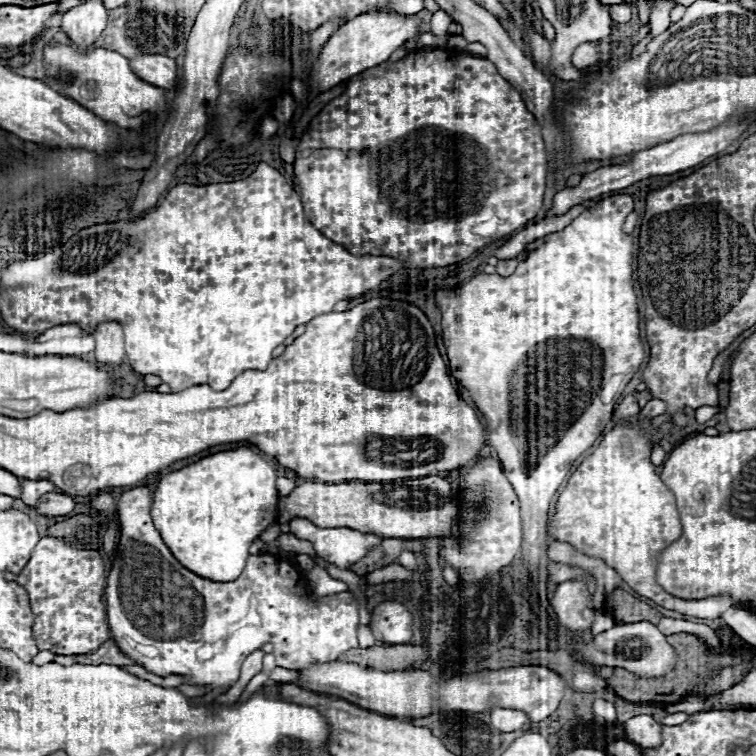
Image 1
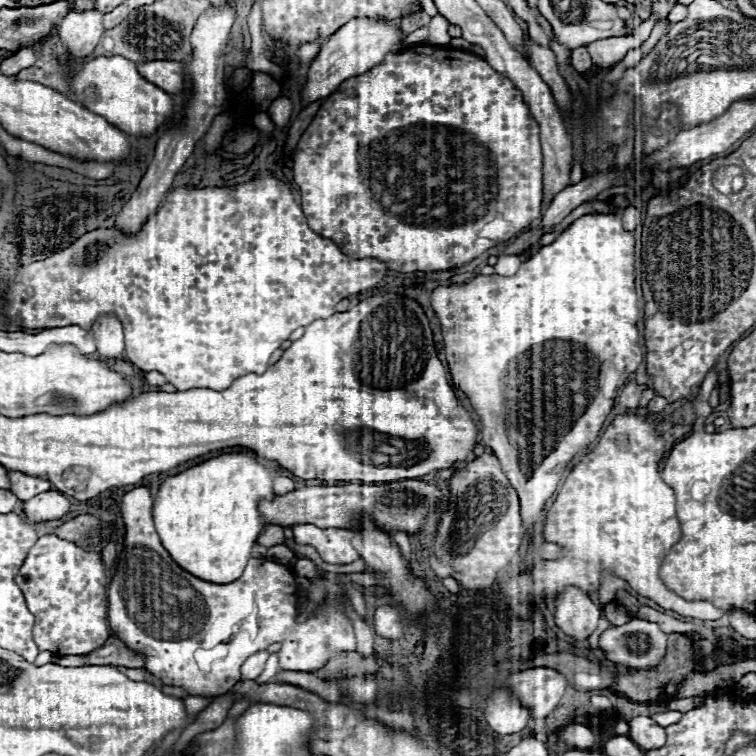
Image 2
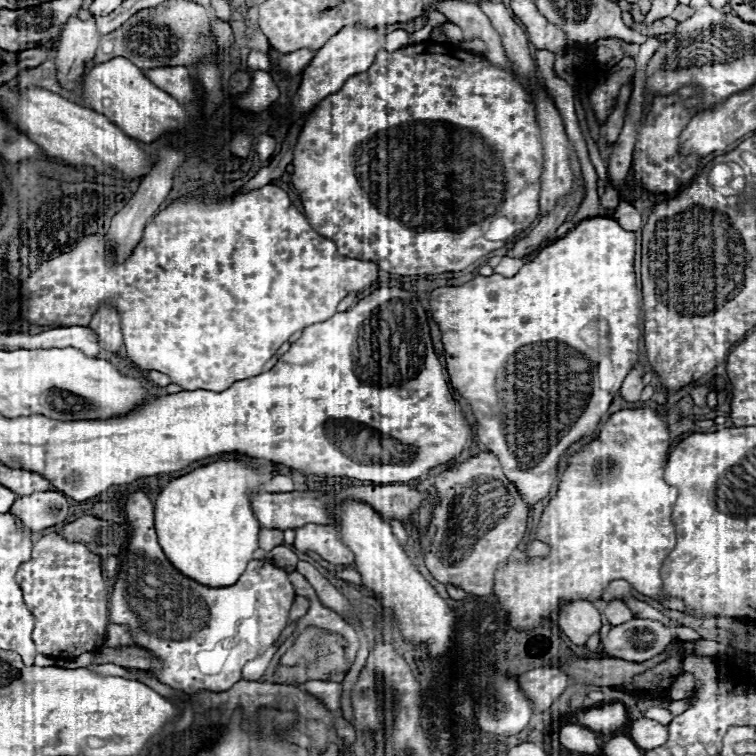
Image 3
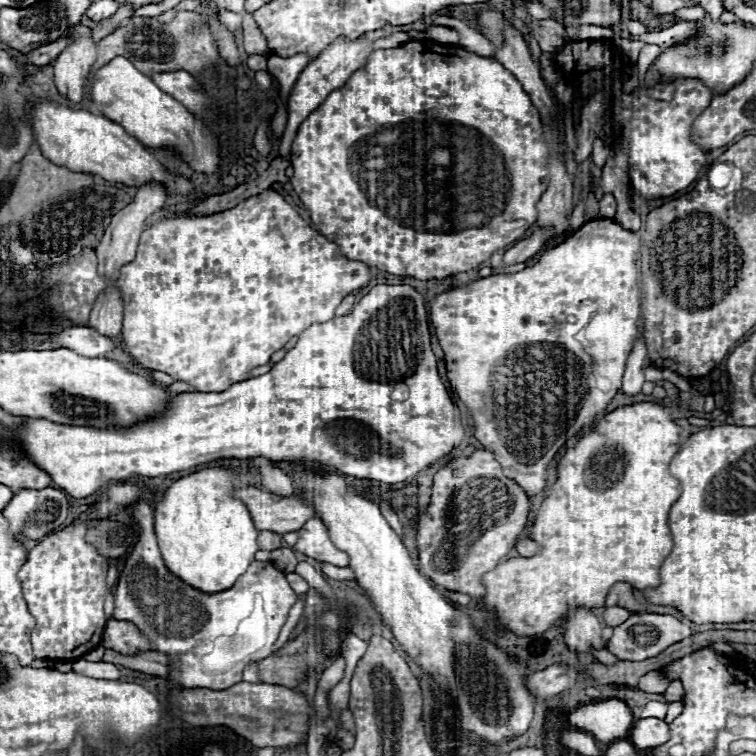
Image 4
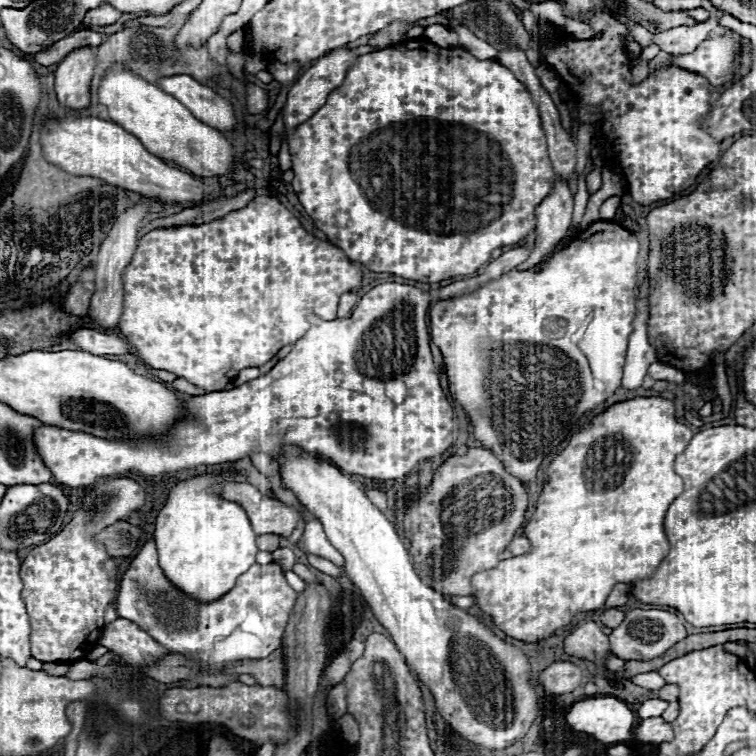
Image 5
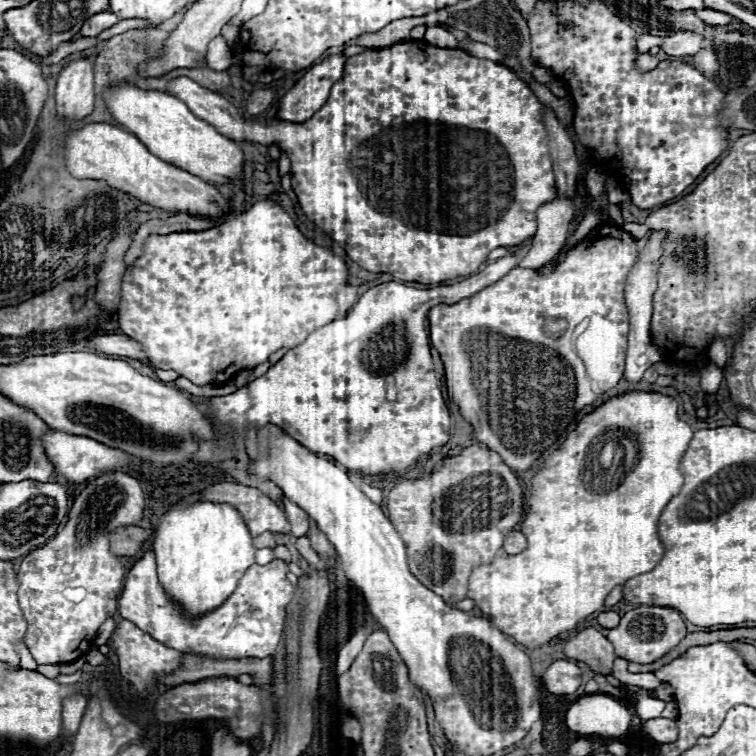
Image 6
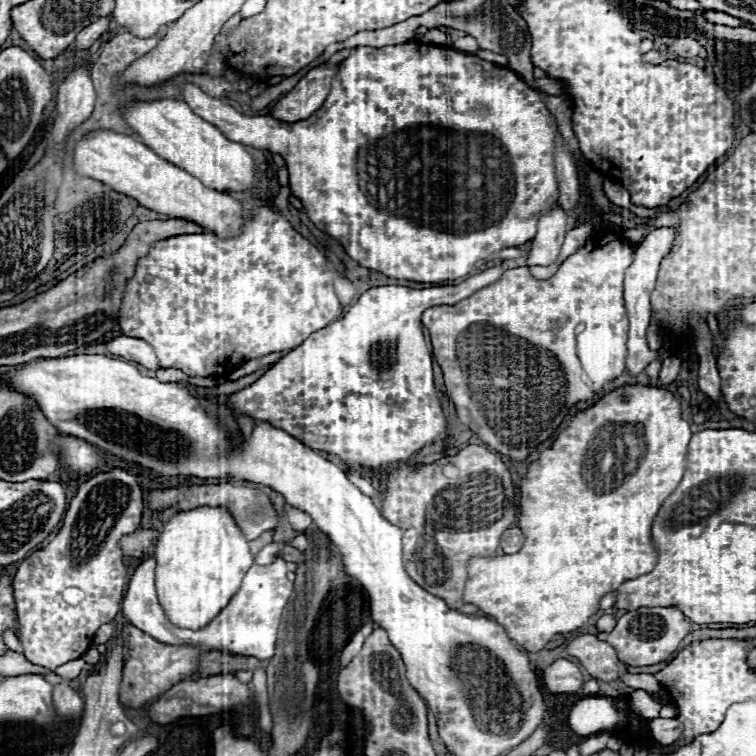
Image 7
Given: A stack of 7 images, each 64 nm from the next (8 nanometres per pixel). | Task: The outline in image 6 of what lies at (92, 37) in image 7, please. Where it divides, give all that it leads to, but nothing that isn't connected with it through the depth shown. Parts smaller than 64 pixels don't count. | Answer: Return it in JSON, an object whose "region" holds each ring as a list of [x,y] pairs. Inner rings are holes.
{"region":[[[108,10],[108,12],[100,12],[100,14],[94,14],[94,16],[90,16],[86,22],[84,22],[84,26],[82,26],[82,30],[80,30],[80,36],[98,36],[100,32],[104,32],[106,28],[110,28],[110,26],[114,26],[118,22],[118,18]]]}

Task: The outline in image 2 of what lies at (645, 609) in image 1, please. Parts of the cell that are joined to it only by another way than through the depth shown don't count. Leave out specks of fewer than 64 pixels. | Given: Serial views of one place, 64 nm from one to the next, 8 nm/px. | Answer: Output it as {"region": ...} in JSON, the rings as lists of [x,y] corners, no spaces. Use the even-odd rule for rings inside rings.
{"region":[[[620,592],[620,594],[616,596],[616,602],[620,602],[620,604],[626,608],[626,612],[630,612],[632,616],[638,616],[640,602],[638,602],[634,596],[630,596],[628,592]]]}

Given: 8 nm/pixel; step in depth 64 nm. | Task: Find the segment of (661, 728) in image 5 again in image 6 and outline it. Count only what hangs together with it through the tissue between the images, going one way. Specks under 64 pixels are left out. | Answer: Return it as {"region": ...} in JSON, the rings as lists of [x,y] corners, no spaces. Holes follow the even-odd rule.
{"region":[[[654,718],[654,720],[648,720],[644,724],[644,732],[656,740],[658,744],[666,744],[666,742],[674,742],[678,738],[678,728],[676,728],[676,722],[674,720],[668,720],[668,718]]]}

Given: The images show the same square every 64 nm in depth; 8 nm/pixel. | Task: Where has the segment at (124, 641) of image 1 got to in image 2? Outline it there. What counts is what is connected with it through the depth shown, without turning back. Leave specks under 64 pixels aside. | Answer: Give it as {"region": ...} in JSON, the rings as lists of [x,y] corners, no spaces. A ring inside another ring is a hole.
{"region":[[[134,488],[122,498],[122,520],[126,524],[124,552],[118,558],[116,574],[108,588],[108,620],[120,640],[132,650],[152,650],[154,656],[146,656],[146,670],[160,678],[164,684],[180,686],[194,696],[214,696],[226,694],[240,680],[240,666],[252,654],[266,650],[270,644],[280,642],[282,648],[280,668],[314,672],[332,654],[342,650],[356,650],[356,638],[348,616],[340,604],[324,602],[320,614],[300,620],[296,604],[300,590],[294,584],[294,574],[282,564],[266,558],[250,558],[244,574],[230,584],[210,584],[188,572],[184,572],[164,550],[160,538],[152,524],[152,496],[148,488]]]}

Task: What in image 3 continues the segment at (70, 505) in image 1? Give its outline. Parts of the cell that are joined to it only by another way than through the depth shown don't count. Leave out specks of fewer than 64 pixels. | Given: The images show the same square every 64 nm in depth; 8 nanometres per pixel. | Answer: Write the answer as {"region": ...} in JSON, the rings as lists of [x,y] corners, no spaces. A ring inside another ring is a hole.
{"region":[[[58,490],[34,492],[28,496],[18,496],[12,504],[12,514],[22,528],[30,532],[42,532],[44,528],[66,520],[68,500]]]}

